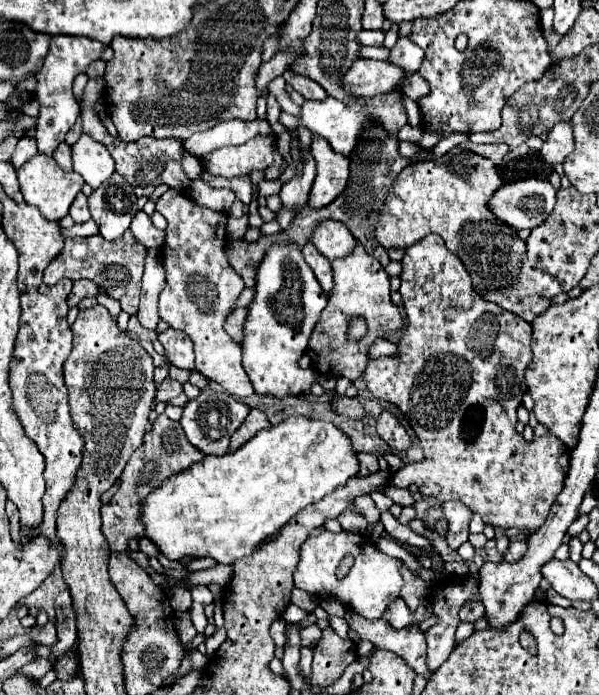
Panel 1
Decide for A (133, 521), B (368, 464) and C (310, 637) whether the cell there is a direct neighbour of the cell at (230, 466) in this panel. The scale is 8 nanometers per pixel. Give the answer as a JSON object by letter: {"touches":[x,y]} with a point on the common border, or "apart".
{"A":{"touches":[159,486]},"B":{"touches":[358,463]},"C":"apart"}

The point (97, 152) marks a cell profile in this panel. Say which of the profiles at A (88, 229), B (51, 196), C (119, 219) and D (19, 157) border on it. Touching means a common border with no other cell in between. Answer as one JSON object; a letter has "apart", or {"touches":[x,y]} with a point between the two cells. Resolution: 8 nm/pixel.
{"A":"apart","B":{"touches":[79,175]},"C":{"touches":[103,181]},"D":"apart"}

